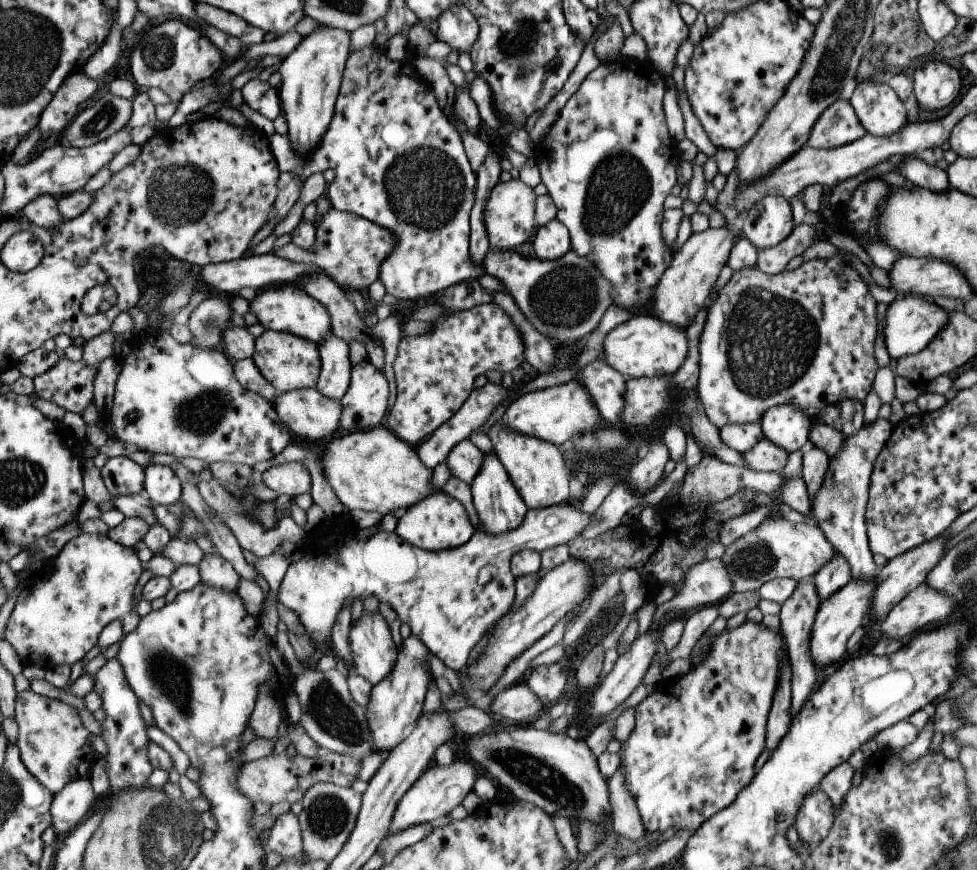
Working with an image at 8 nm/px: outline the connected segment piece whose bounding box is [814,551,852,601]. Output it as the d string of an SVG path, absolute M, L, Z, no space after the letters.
M837 551L834 552L834 558L826 562L814 575L816 590L821 601L842 590L850 580L852 580L852 574L848 560Z

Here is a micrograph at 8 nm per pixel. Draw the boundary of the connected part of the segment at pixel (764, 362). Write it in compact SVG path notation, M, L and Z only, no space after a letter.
M839 250L838 254L832 256L832 258L816 258L807 262L804 261L795 270L784 270L775 275L764 274L758 267L734 271L730 282L718 292L716 300L708 308L706 322L702 334L700 334L700 344L698 346L698 395L702 400L702 406L704 406L704 412L706 412L708 420L716 426L716 430L726 426L726 424L758 423L766 410L784 404L790 404L807 412L817 412L841 400L857 399L862 401L866 398L879 369L877 358L874 356L876 334L878 334L878 322L876 320L876 310L878 308L876 308L877 301L872 297L862 277L862 271L863 269L855 257L846 254L844 250Z

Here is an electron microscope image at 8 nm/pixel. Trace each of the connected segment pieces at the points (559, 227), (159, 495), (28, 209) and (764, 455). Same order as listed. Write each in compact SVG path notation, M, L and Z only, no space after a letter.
M556 218L540 225L531 241L538 260L556 260L571 249L569 230Z
M150 465L144 471L144 494L156 505L171 505L180 501L182 482L174 470L165 465Z
M40 194L38 198L28 202L20 215L46 230L52 230L63 222L58 210L58 198L50 194Z
M762 438L752 450L740 454L746 468L756 472L780 472L786 466L788 452Z

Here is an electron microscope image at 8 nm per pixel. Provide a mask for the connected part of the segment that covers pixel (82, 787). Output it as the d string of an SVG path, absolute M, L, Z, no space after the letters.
M89 778L69 782L54 795L50 814L58 841L76 830L76 826L90 813L96 798Z

